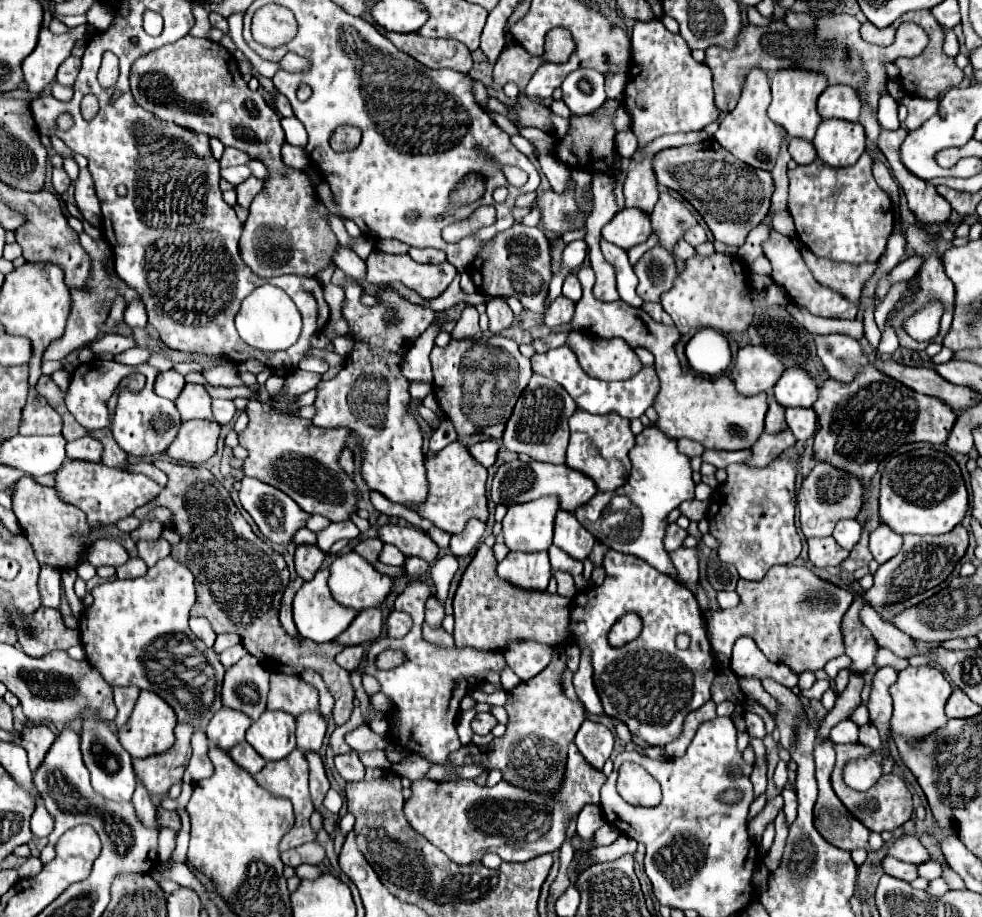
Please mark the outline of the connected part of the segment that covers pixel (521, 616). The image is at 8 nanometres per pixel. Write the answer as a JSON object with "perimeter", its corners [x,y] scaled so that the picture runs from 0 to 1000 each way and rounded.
{"perimeter":[[[492,592],[471,625],[461,653],[463,664],[463,706],[482,706],[486,710],[512,710],[524,695],[543,697],[559,703],[573,703],[579,682],[579,653],[561,647],[539,647],[506,631],[506,612]]]}

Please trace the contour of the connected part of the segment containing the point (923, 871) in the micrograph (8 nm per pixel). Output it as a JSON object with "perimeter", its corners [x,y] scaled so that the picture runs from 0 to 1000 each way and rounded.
{"perimeter":[[[944,939],[944,941],[938,941],[934,943],[934,954],[942,961],[950,961],[954,956],[958,956],[958,943],[952,941],[952,939]]]}

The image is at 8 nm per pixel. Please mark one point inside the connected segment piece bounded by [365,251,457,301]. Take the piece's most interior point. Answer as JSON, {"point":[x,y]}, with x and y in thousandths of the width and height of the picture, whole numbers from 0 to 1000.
{"point":[437,306]}

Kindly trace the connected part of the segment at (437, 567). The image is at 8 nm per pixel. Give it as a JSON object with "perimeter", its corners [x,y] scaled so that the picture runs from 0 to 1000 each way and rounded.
{"perimeter":[[[454,605],[445,611],[439,618],[439,631],[443,636],[443,651],[447,653],[449,660],[453,660],[455,644],[461,628],[466,622],[466,612],[461,605]]]}

